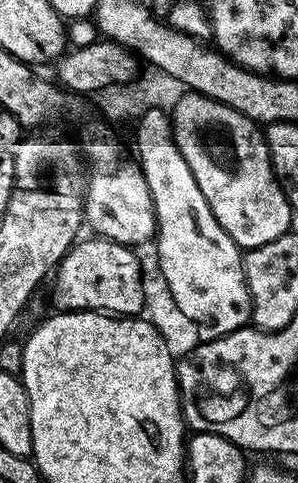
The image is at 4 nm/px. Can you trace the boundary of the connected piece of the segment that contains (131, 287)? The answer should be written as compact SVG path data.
M88 237L74 242L55 267L53 302L57 306L54 307L61 312L99 310L118 316L140 315L144 308L144 280L134 251L110 238Z

